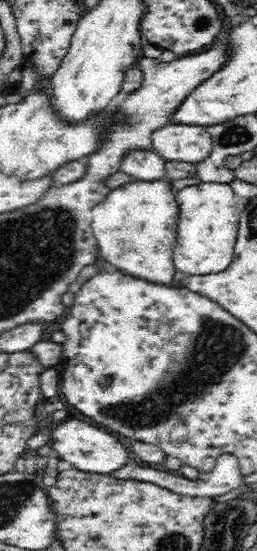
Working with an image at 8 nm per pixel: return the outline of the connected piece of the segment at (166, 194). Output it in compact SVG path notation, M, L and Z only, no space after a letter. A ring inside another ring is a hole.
M133 179L108 192L93 209L91 227L99 254L124 274L148 282L172 282L172 246L176 242L179 210L168 179Z

